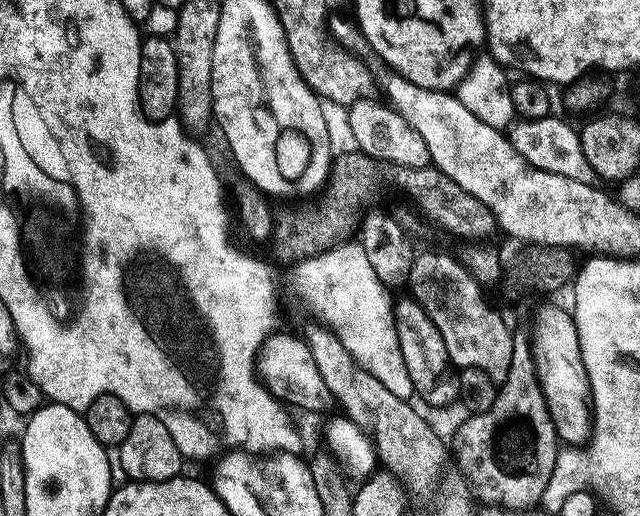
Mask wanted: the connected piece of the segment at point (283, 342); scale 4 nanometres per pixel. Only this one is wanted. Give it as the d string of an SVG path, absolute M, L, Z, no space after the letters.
M275 333L262 345L256 360L256 370L267 391L283 404L295 403L306 411L330 411L336 407L336 391L324 383L316 361L312 361L306 350L305 338Z

